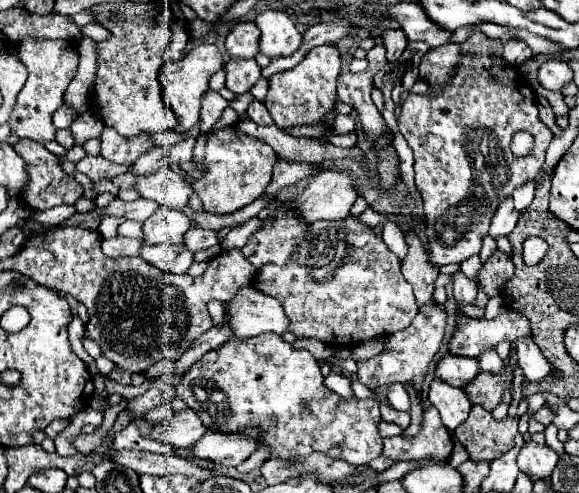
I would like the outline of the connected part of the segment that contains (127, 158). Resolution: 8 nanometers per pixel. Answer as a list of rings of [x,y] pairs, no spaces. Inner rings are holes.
[[[103,130],[101,134],[101,156],[115,164],[133,164],[143,152],[151,150],[153,142],[149,134],[141,134],[141,138],[123,138],[115,134],[115,130]]]

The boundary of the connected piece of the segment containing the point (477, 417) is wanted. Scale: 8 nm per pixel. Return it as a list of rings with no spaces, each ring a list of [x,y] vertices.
[[[473,406],[469,418],[455,430],[455,436],[465,446],[469,460],[493,462],[515,446],[517,418],[495,420],[491,412],[481,406]]]

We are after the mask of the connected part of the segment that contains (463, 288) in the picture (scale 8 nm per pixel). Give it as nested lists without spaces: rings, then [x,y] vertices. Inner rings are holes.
[[[455,272],[453,274],[453,296],[459,300],[459,302],[465,302],[465,304],[471,304],[477,296],[477,284],[467,278],[463,272]]]

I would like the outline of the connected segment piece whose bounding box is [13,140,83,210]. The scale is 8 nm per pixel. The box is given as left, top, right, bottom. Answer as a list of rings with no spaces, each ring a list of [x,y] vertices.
[[[19,140],[13,148],[25,160],[25,166],[27,166],[27,184],[23,186],[21,200],[31,210],[47,210],[59,204],[75,204],[83,196],[83,186],[77,184],[69,174],[61,170],[59,158],[49,150],[45,150],[43,144],[37,144],[33,140]]]

